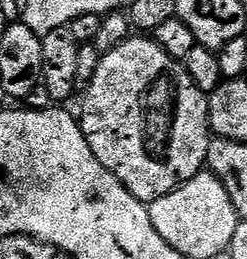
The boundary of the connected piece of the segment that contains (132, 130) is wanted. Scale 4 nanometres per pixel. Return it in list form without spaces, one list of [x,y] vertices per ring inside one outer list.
[[[130,37],[121,43],[115,49],[104,52],[98,65],[97,72],[94,73],[93,79],[87,83],[89,96],[85,99],[85,116],[80,116],[79,122],[82,131],[85,133],[85,140],[91,145],[91,149],[95,153],[95,157],[101,164],[118,181],[120,181],[128,191],[146,205],[154,203],[159,197],[167,197],[167,193],[171,193],[177,187],[191,181],[197,175],[202,174],[203,168],[206,166],[209,158],[209,145],[211,142],[211,128],[209,126],[209,101],[207,96],[199,89],[199,85],[195,83],[189,76],[189,71],[182,60],[171,57],[171,53],[167,53],[167,49],[163,49],[152,37]]]

